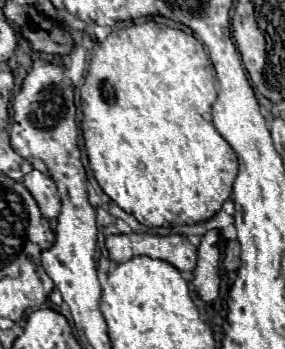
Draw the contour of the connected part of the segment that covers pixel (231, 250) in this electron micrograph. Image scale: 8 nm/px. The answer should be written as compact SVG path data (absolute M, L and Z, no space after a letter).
M228 241L224 252L224 267L228 271L236 271L240 267L240 243Z

